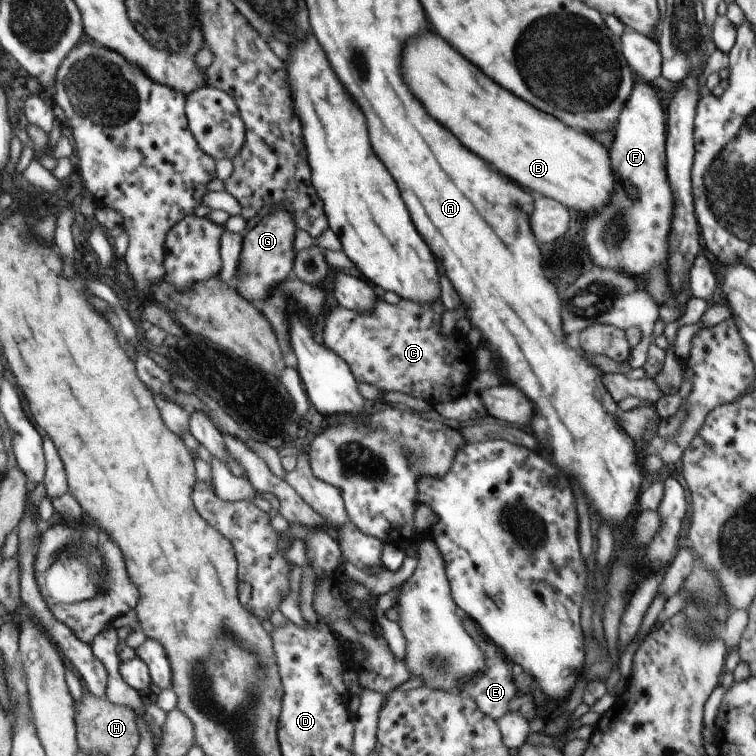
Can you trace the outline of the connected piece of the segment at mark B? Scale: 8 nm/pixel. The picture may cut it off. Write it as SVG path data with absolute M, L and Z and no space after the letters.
M427 34L427 38L415 38L407 46L403 74L407 74L411 90L423 98L423 106L447 130L455 130L479 158L491 162L495 170L509 174L519 186L555 198L555 202L579 214L593 214L611 200L615 177L606 147L584 131L561 124L553 116L499 88L439 36Z

